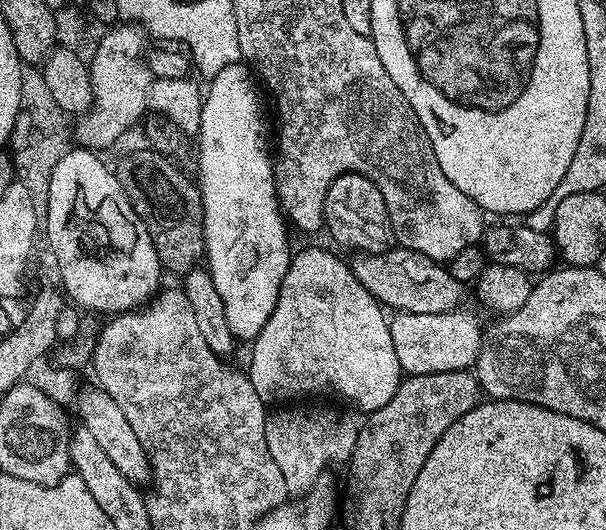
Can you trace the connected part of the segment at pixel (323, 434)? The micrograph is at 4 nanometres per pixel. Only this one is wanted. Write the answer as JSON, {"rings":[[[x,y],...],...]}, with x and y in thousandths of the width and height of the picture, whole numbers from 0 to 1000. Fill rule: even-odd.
{"rings":[[[469,764],[464,775],[449,775],[439,794],[439,840],[446,847],[446,862],[465,885],[465,900],[472,906],[472,923],[477,936],[507,936],[523,917],[528,894],[540,881],[553,874],[573,875],[581,864],[581,849],[591,832],[596,792],[579,783],[583,777],[559,775],[554,768],[482,768],[488,764]]]}

